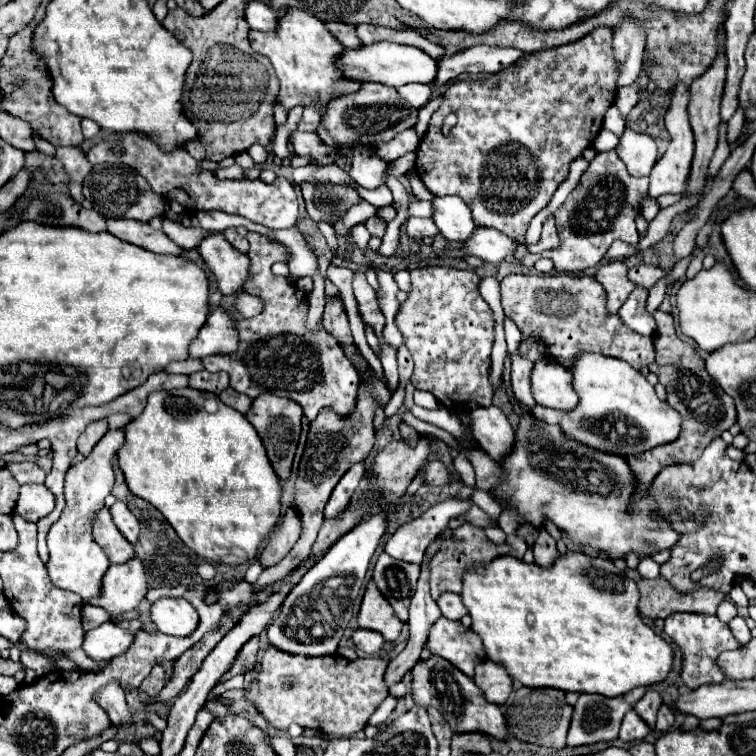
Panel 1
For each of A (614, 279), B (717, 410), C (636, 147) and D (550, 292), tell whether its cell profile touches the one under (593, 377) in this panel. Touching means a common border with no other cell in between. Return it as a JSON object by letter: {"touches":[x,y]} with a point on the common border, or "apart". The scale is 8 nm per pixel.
{"A":"apart","B":{"touches":[670,441]},"C":"apart","D":{"touches":[606,356]}}

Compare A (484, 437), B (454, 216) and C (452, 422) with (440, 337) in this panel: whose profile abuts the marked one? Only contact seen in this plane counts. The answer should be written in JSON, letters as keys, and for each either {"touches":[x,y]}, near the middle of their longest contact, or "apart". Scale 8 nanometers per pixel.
{"A":{"touches":[478,407]},"B":"apart","C":{"touches":[449,411]}}

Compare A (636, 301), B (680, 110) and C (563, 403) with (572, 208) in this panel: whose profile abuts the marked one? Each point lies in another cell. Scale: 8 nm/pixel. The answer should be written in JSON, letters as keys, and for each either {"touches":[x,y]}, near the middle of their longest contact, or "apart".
{"A":"apart","B":{"touches":[648,185]},"C":"apart"}

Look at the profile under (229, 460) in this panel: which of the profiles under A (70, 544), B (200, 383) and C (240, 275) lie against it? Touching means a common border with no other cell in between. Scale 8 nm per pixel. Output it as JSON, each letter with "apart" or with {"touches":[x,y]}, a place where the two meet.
{"A":{"touches":[123,441]},"B":{"touches":[203,391]},"C":"apart"}

